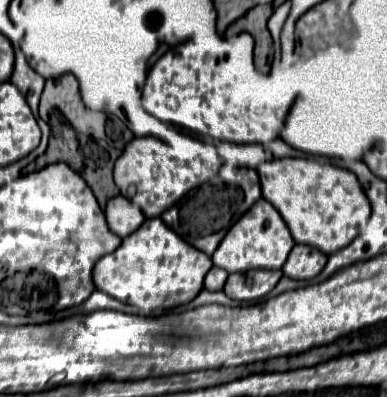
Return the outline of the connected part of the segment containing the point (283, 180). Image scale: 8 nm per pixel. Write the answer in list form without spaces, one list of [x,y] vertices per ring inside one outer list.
[[[272,159],[258,169],[262,197],[272,203],[286,221],[296,243],[312,245],[326,255],[344,249],[370,219],[370,203],[356,175],[348,169],[310,159]]]

